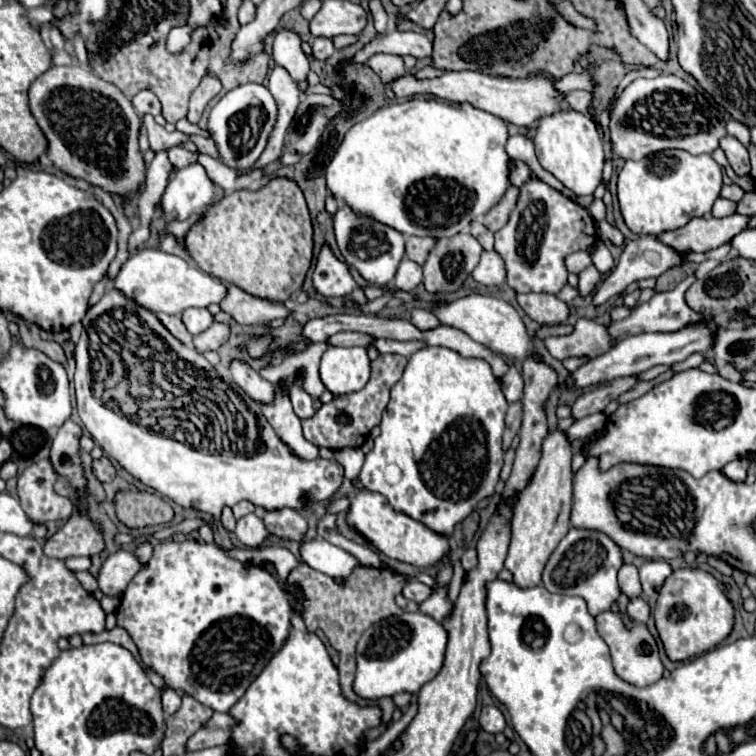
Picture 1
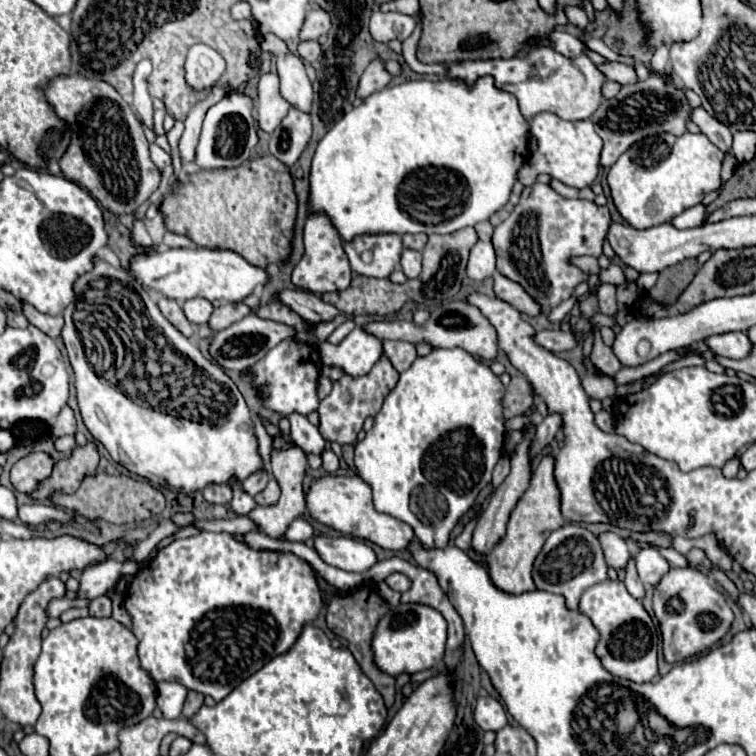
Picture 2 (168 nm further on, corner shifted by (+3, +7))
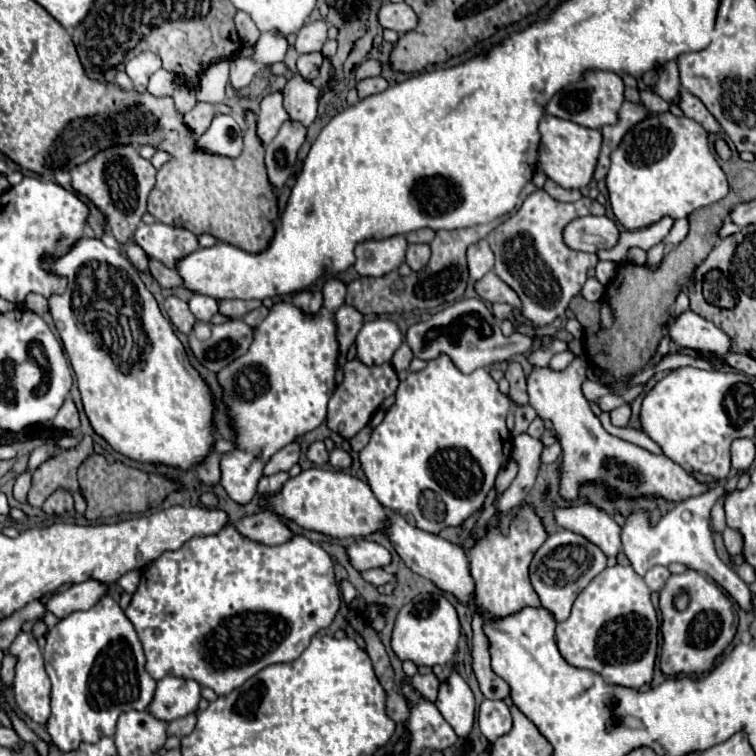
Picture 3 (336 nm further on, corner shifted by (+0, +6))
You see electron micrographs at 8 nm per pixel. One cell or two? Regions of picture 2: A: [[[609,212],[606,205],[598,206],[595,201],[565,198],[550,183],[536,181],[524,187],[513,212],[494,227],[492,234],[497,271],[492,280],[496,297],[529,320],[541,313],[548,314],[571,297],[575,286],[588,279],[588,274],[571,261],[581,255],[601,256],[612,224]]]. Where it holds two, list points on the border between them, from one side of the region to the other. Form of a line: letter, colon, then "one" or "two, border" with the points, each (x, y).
A: two, border (497, 272), (516, 281), (537, 302), (542, 312)

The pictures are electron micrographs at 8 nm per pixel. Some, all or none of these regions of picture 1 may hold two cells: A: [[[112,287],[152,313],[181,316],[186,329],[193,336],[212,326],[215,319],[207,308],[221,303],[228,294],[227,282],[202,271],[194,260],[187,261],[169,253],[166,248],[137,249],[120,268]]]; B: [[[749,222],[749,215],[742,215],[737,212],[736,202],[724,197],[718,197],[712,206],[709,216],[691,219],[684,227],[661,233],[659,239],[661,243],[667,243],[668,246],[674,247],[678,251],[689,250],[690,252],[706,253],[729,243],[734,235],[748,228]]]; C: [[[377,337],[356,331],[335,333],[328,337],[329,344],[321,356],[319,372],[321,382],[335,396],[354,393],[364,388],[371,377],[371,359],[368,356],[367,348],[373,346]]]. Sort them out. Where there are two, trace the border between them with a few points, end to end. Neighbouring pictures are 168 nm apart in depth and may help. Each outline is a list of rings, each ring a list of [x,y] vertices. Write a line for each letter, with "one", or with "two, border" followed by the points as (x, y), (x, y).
A: two, border (206, 308), (187, 308), (181, 315)
B: two, border (737, 212), (721, 217), (709, 216)
C: two, border (329, 346), (359, 345), (366, 348)

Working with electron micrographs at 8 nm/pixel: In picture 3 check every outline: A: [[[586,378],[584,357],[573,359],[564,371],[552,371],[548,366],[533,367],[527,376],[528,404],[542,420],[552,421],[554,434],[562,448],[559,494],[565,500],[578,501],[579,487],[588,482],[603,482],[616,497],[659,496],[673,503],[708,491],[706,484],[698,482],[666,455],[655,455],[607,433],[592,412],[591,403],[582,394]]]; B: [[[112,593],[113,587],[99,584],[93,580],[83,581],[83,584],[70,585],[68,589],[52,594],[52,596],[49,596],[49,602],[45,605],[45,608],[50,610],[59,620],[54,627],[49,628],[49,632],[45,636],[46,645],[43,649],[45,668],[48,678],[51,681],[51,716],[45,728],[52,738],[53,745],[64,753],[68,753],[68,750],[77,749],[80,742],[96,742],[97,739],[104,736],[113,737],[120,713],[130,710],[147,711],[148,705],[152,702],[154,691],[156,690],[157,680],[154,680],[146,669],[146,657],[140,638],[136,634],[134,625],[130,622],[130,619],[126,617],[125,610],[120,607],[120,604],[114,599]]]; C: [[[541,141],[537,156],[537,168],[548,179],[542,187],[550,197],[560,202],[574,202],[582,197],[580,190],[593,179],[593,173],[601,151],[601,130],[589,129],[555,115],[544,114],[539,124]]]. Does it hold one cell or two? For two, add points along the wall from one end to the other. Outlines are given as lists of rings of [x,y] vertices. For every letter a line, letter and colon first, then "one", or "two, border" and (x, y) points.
A: one
B: two, border (110, 587), (93, 605), (83, 610), (74, 610), (59, 620)
C: two, border (548, 179), (551, 178), (566, 188), (577, 188), (579, 190)

